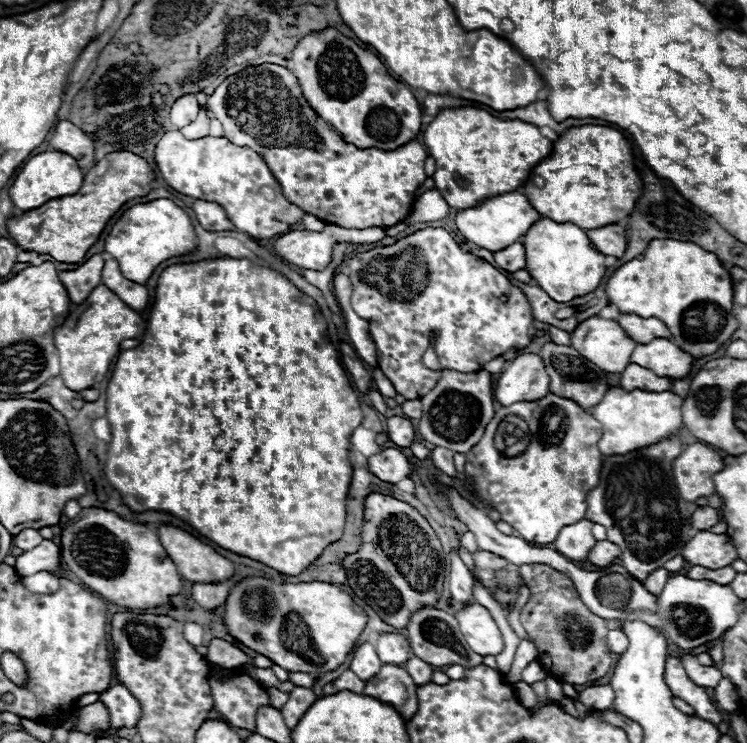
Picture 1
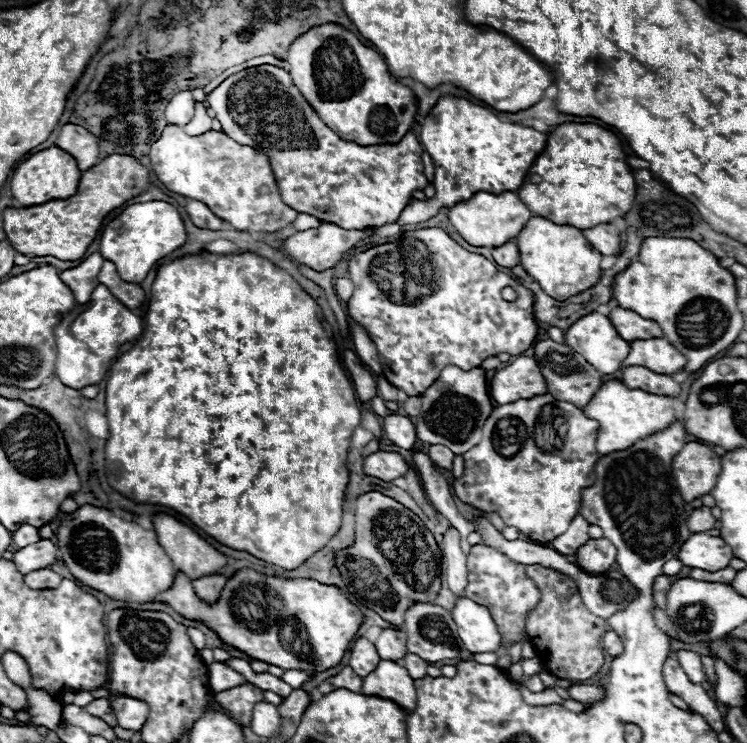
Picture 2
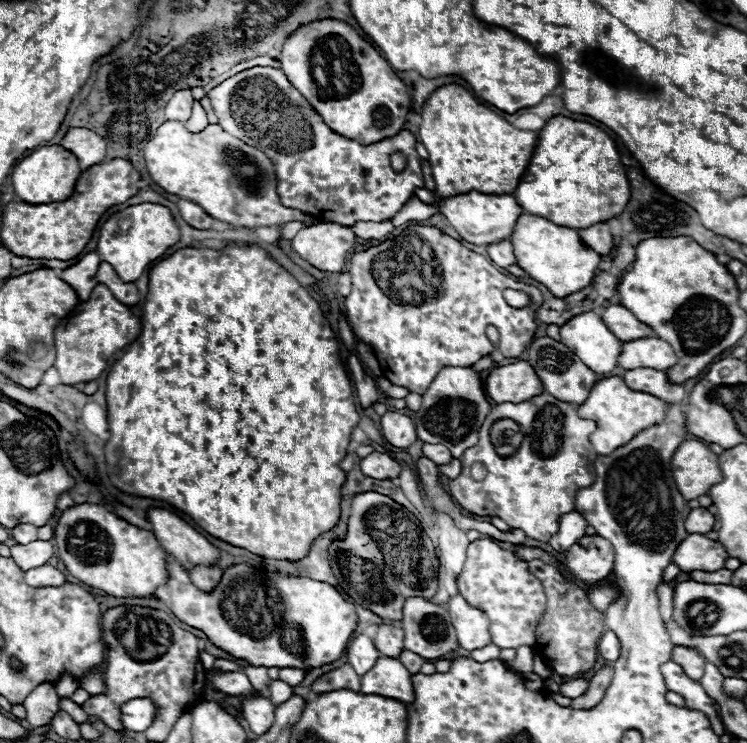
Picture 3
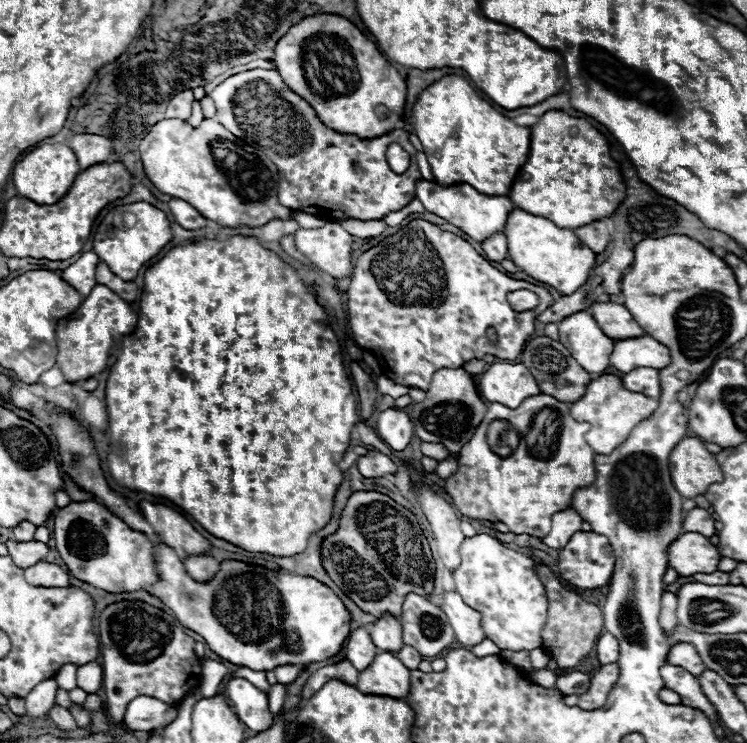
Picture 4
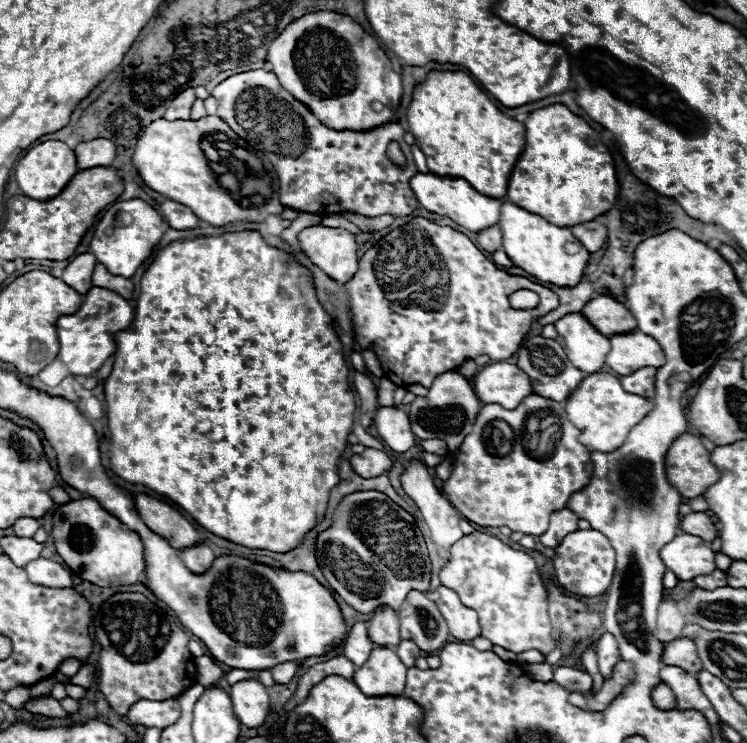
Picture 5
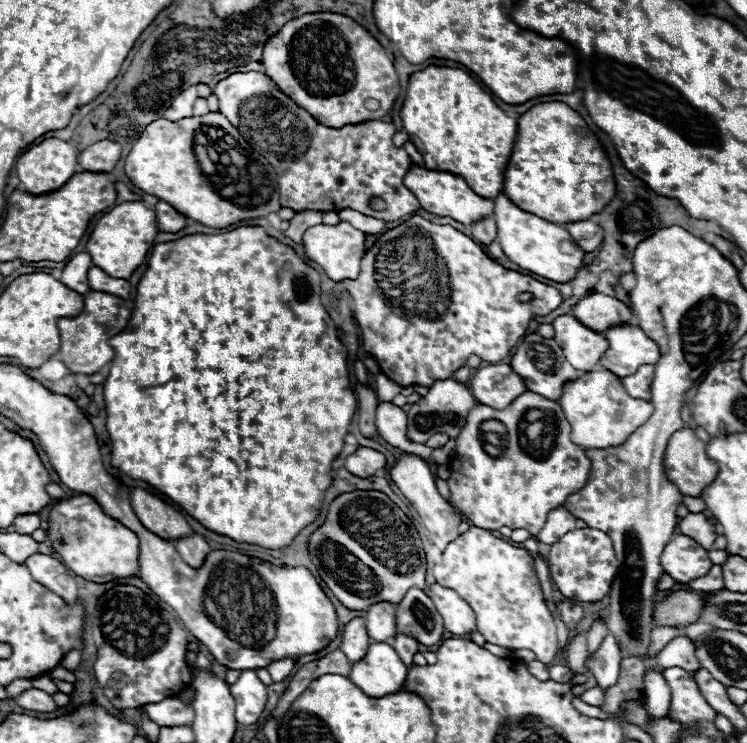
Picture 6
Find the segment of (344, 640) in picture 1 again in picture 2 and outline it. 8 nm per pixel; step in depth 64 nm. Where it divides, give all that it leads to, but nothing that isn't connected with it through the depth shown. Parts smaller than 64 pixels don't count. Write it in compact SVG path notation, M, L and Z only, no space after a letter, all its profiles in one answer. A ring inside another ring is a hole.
M250 568L234 572L214 604L200 600L192 580L180 570L174 576L174 584L160 592L156 600L166 602L188 620L206 624L226 646L248 654L252 660L274 664L282 670L304 670L306 674L340 664L364 622L362 612L336 586L310 578L282 580Z

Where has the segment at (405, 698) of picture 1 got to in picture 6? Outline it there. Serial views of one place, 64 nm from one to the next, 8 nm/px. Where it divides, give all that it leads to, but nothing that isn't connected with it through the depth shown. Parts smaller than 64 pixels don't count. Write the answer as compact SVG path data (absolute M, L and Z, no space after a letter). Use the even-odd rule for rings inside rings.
M372 642L362 660L352 664L350 680L368 696L386 696L398 692L408 676L406 664L386 642Z

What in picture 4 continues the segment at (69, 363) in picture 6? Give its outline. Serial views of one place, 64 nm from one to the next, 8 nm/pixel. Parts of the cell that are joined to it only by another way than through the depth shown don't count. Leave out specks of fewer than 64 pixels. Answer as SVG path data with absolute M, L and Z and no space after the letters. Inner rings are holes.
M96 284L92 292L82 300L80 308L70 316L60 318L56 324L56 342L58 342L56 364L62 368L66 382L86 380L102 372L106 368L108 356L118 348L116 344L122 340L124 334L134 332L136 322L138 316L126 300L122 300L110 288Z

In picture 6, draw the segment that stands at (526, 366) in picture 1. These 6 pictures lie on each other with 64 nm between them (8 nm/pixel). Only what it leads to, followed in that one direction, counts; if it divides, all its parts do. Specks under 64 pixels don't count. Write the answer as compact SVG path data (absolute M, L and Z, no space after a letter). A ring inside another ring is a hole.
M504 362L478 368L472 374L468 388L478 404L490 408L506 408L514 398L526 392L522 378Z

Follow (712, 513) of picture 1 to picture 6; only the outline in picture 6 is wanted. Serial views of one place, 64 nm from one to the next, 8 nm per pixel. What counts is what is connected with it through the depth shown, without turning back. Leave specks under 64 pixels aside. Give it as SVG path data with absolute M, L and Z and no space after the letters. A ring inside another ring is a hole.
M688 514L678 522L678 532L696 540L704 550L712 550L716 540L714 526L706 520L704 514Z

